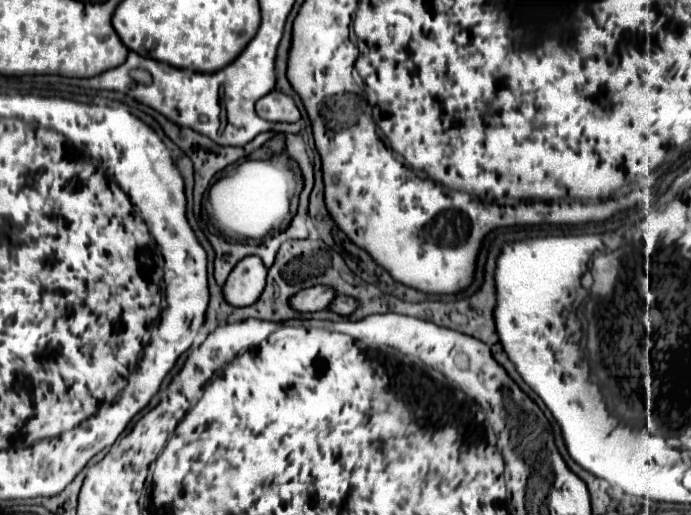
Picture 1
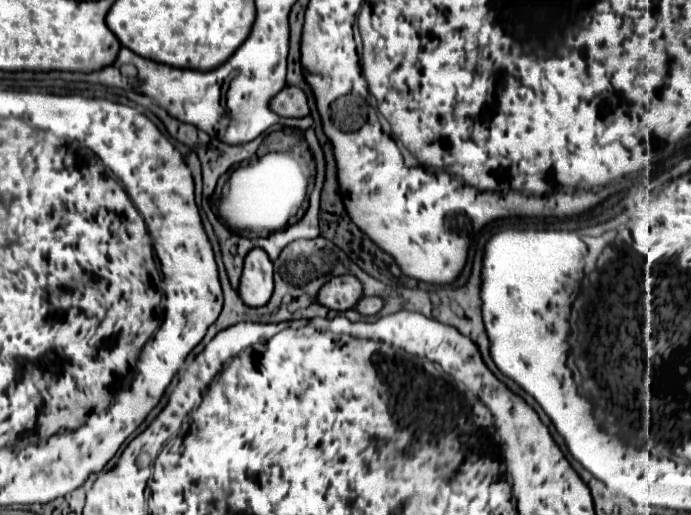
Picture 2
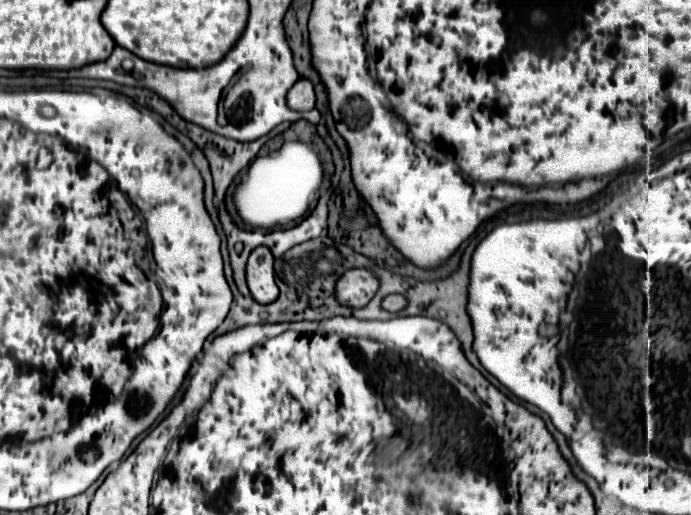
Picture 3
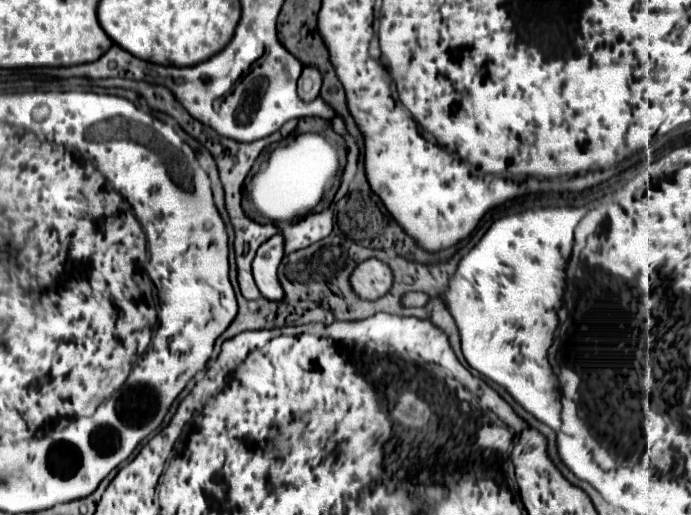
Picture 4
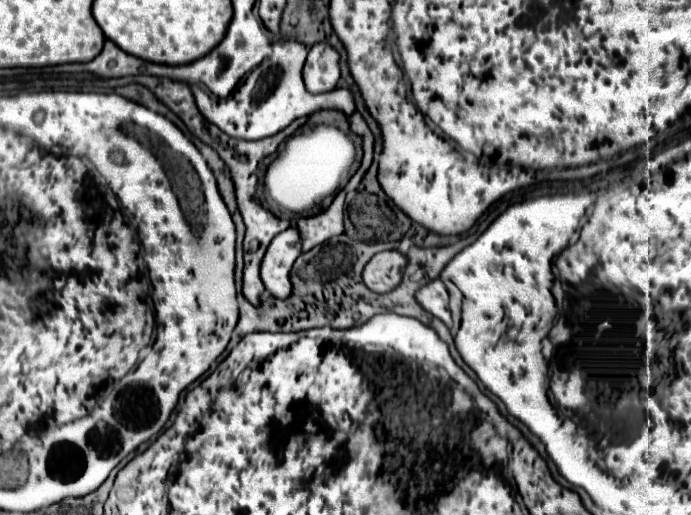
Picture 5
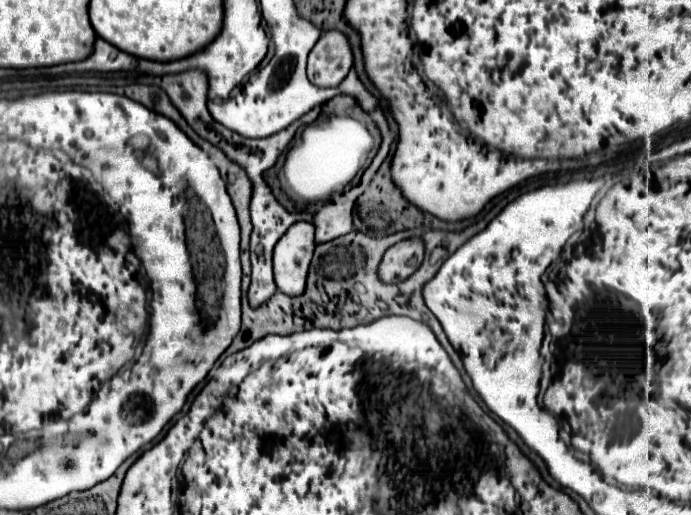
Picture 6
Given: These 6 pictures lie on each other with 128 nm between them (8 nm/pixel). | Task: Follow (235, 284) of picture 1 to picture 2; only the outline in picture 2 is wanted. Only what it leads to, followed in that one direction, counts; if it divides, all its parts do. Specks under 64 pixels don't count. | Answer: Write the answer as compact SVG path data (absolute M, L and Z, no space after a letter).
M254 248L244 260L238 296L246 306L264 306L270 300L272 290L272 262L264 250Z

